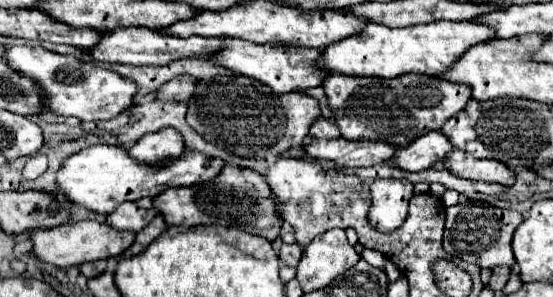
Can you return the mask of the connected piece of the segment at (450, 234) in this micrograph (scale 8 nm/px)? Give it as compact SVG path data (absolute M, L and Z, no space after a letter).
M482 201L458 203L446 209L444 249L454 257L478 265L480 269L494 269L502 265L514 267L516 257L512 253L512 235L522 221L524 217L512 209L500 209Z

